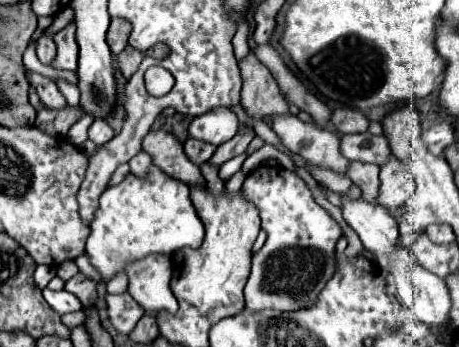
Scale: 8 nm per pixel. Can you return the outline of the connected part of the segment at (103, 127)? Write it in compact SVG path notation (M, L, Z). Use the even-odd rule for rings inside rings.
M94 120L94 124L92 124L90 130L88 130L88 138L90 138L92 142L96 142L96 144L106 144L112 136L114 136L114 132L112 132L112 128L110 128L108 122L98 122L98 120Z

